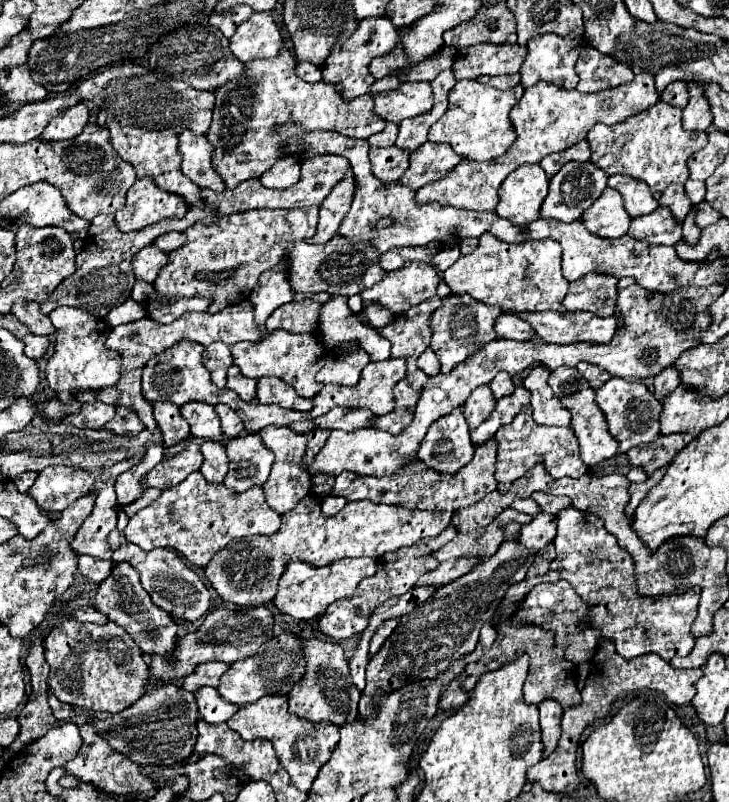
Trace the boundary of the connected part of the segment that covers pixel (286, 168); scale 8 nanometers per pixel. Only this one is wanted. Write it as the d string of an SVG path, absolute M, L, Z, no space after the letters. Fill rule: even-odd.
M285 156L285 158L279 158L275 162L275 166L269 168L259 180L265 188L283 190L283 188L289 188L289 186L293 186L295 182L298 182L299 174L301 174L299 162L291 156Z

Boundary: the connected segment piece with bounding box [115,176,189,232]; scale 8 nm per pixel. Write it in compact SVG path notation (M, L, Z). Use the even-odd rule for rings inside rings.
M151 176L139 178L127 192L127 204L115 212L115 224L121 232L141 230L163 218L181 218L189 206L181 196L155 186Z

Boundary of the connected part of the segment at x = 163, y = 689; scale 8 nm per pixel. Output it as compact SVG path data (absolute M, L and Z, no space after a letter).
M175 684L151 688L141 700L121 714L113 714L113 750L125 754L129 760L145 766L175 766L187 760L197 742L197 702L191 692Z

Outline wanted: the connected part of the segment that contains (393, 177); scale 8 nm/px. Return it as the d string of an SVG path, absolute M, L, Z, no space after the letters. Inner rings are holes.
M397 146L371 148L369 158L371 158L373 174L379 180L385 180L385 184L397 182L409 168L409 154L411 154L409 150L403 150Z

